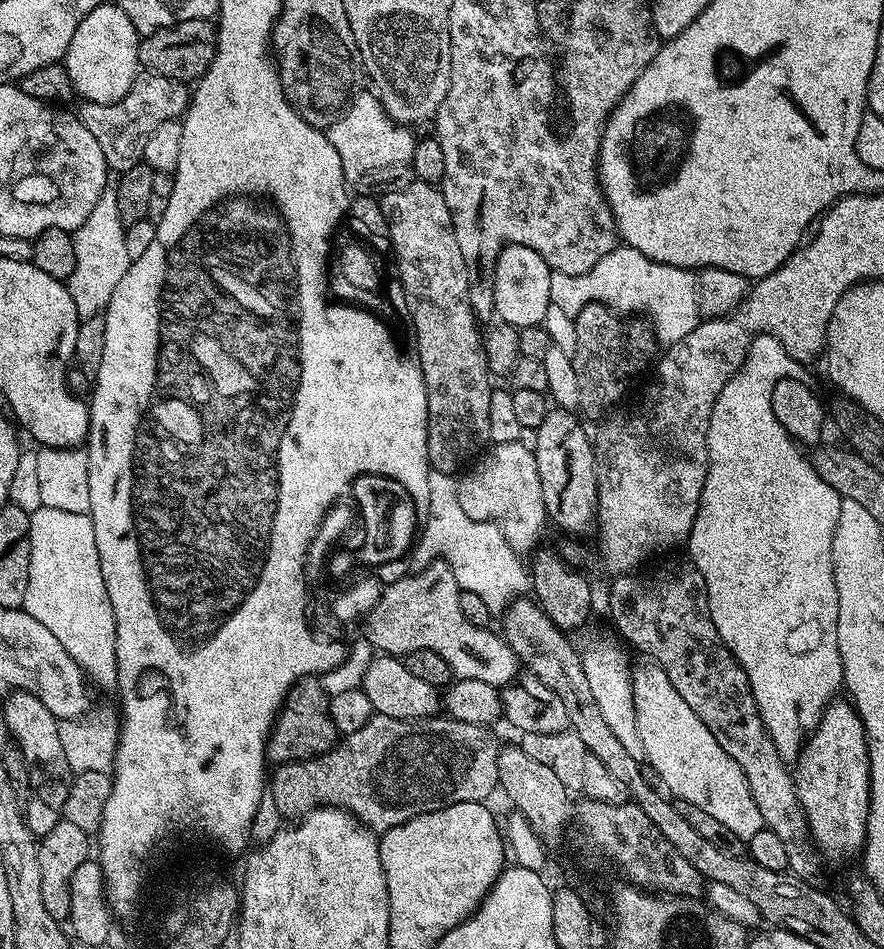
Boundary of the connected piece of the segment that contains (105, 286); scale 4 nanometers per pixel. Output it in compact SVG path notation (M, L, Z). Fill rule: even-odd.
M115 187L104 188L98 198L98 206L90 210L90 218L86 218L86 222L76 228L72 237L74 274L70 274L66 283L70 298L74 298L74 310L78 310L81 320L103 313L110 298L114 298L114 289L118 287L118 282L122 282L122 274L126 274L130 261L126 254L125 227L122 218L118 218Z

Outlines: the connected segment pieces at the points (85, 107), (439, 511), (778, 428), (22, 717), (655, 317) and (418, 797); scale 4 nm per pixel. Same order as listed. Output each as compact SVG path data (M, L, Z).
M155 74L137 75L130 90L118 102L99 104L83 101L79 106L78 115L82 126L94 134L98 146L102 146L102 154L106 158L109 169L119 174L138 166L144 159L146 138L162 126L162 122L180 120L188 110L190 88L187 83L170 78L162 78Z
M433 472L430 478L430 504L428 521L420 529L420 535L410 553L410 560L421 569L433 560L442 558L454 570L454 578L461 592L478 594L494 614L500 614L512 604L517 594L530 588L530 572L521 557L506 542L502 530L496 524L470 518L458 506L456 480L447 472Z
M761 333L752 340L748 348L747 357L743 365L722 386L722 394L714 402L714 410L710 414L708 423L708 469L706 470L706 482L702 486L702 498L698 506L698 514L694 518L694 526L688 535L686 545L687 555L692 564L702 574L708 605L710 606L710 618L722 638L722 642L732 652L732 657L739 662L746 678L750 682L750 690L754 694L754 702L760 711L760 718L778 754L785 762L795 762L800 757L800 750L804 747L809 736L815 732L824 716L824 711L829 704L837 699L844 682L842 670L842 649L838 646L838 590L834 582L834 562L832 561L832 547L834 546L834 530L838 526L840 517L840 501L842 497L836 493L834 486L830 486L812 467L812 461L807 455L799 452L797 441L792 439L790 433L784 429L774 418L774 406L772 405L774 386L778 382L793 379L796 375L796 362L781 346L777 339L768 333Z
M19 690L5 702L2 715L6 718L9 737L15 747L22 750L22 758L26 758L28 767L28 786L26 795L26 819L32 835L41 838L62 819L66 806L66 798L70 794L74 773L66 762L66 753L62 750L62 742L58 739L60 725L54 714L34 698L34 694Z
M618 246L586 274L575 276L553 272L550 278L550 298L552 303L573 318L588 304L605 304L617 314L635 314L646 318L653 336L661 345L667 346L678 342L678 338L686 338L686 334L690 334L690 330L694 330L694 326L702 319L696 297L696 277L695 271L666 266L646 258L646 254L638 250Z
M374 714L362 730L347 733L328 752L293 764L278 764L270 772L270 795L281 817L303 818L316 808L343 808L365 828L383 834L410 818L454 806L458 802L484 802L498 788L498 754L502 747L491 727L451 718L425 718L419 722Z

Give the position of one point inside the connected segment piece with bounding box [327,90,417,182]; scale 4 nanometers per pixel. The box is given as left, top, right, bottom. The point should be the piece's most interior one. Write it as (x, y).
(365, 137)

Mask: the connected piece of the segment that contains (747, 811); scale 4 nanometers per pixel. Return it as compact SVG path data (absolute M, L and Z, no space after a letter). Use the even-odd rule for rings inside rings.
M640 662L631 669L633 704L636 711L638 735L642 740L645 750L645 761L656 771L656 776L677 796L677 801L698 806L698 810L706 810L717 822L722 822L730 834L734 834L739 840L748 841L763 830L764 819L762 810L758 810L758 802L754 802L754 794L750 794L750 786L746 782L746 774L742 774L742 766L718 746L718 738L702 726L702 718L686 706L682 694L670 686L670 678L666 678L666 670L651 662Z

